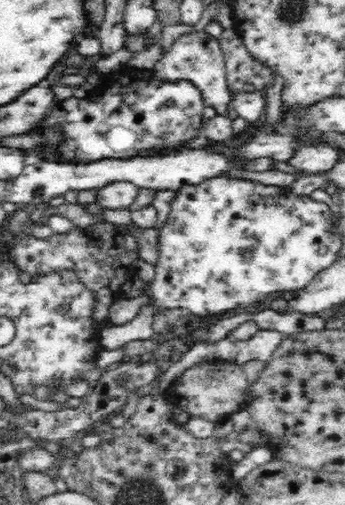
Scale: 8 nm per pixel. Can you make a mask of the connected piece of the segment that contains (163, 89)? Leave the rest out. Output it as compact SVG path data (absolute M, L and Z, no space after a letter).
M135 69L119 79L112 81L100 95L90 94L88 97L78 99L71 97L64 101L58 101L54 111L40 123L37 129L45 130L60 122L64 128L64 141L60 143L64 158L73 164L81 164L104 158L128 158L156 146L173 146L179 141L200 135L205 118L203 111L204 102L200 91L188 81L178 83L166 83L150 74L148 70Z

